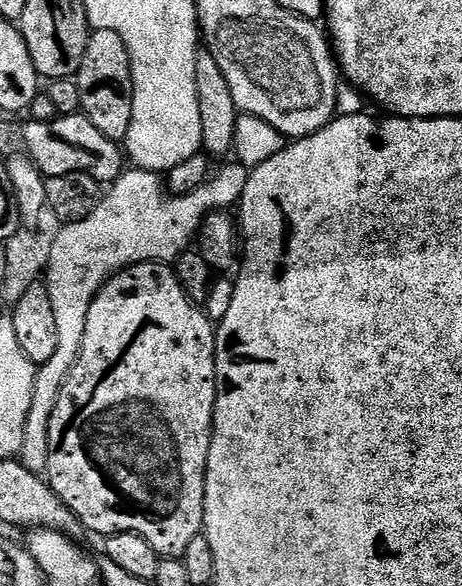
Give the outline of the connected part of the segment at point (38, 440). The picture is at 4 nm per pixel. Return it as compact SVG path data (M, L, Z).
M241 113L237 118L233 153L239 162L246 166L245 168L238 162L230 162L219 174L217 171L213 176L207 178L203 186L187 194L171 194L166 188L165 181L151 170L126 168L115 182L109 183L108 189L99 198L91 214L84 216L84 220L79 222L67 222L63 225L56 236L55 243L52 244L51 256L47 261L44 273L44 283L52 302L53 315L56 316L57 347L56 352L52 355L52 360L39 365L34 375L32 408L28 412L28 424L24 428L24 444L20 455L22 465L35 472L45 471L48 460L48 424L52 420L52 412L56 408L60 388L78 359L80 344L84 340L84 324L88 324L88 308L92 308L92 300L102 291L102 287L114 275L134 266L137 262L175 263L178 257L191 249L206 215L214 211L229 211L229 206L237 207L244 196L244 188L248 188L250 170L270 160L285 145L285 135L272 128L267 121L260 120L259 117L251 114Z

